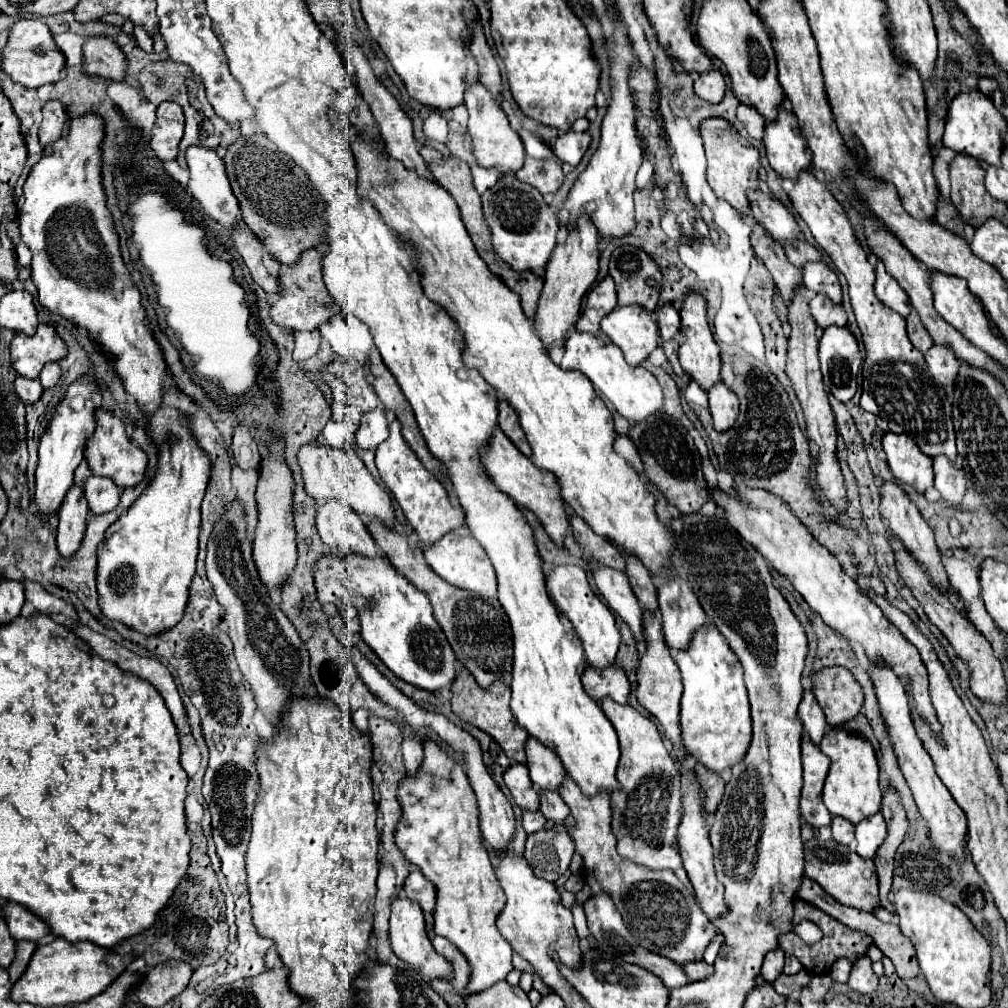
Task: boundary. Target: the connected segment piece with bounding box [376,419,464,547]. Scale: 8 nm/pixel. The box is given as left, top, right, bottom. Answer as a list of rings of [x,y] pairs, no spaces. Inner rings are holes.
[[[394,419],[390,423],[390,437],[384,443],[380,443],[376,449],[376,467],[378,467],[382,481],[386,483],[386,487],[398,501],[404,515],[408,517],[412,529],[418,533],[420,541],[426,547],[430,547],[430,543],[436,543],[442,535],[464,525],[464,511],[462,507],[452,505],[444,485],[414,455],[410,445],[404,441],[400,429],[402,425],[398,423],[398,419]]]

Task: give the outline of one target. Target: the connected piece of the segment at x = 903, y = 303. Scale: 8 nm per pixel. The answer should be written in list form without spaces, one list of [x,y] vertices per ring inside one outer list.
[[[878,261],[878,267],[876,267],[876,283],[874,283],[874,291],[876,291],[876,297],[880,299],[882,305],[886,305],[886,307],[892,309],[894,313],[902,315],[904,319],[912,313],[908,295],[900,289],[900,285],[894,281],[894,277],[886,275],[886,269],[882,267],[880,261]]]

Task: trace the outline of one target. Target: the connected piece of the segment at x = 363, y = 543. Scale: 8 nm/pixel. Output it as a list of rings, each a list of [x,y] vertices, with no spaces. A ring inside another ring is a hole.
[[[338,499],[318,503],[316,527],[322,541],[328,547],[340,549],[340,553],[352,551],[366,557],[378,555],[378,547],[370,537],[362,517],[356,515],[356,511],[350,511],[346,503],[338,503]]]

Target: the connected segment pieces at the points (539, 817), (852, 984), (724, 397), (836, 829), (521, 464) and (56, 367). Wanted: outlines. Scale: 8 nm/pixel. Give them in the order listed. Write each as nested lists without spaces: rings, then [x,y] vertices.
[[[524,811],[524,829],[526,829],[526,833],[536,833],[536,831],[540,831],[542,827],[546,827],[546,817],[540,813],[540,811],[534,811],[534,813],[530,813],[530,811]]]
[[[860,957],[856,963],[854,963],[854,969],[852,969],[852,975],[850,975],[850,981],[848,981],[848,987],[860,995],[872,995],[878,987],[878,977],[876,973],[872,971],[872,961],[870,957]]]
[[[716,383],[710,391],[710,413],[714,419],[714,429],[716,431],[728,431],[734,427],[738,419],[738,397],[724,387],[724,383]]]
[[[834,817],[832,819],[832,837],[842,845],[850,845],[854,841],[854,825],[848,819]]]
[[[500,429],[494,431],[492,443],[486,447],[486,451],[482,455],[482,463],[486,465],[486,469],[488,469],[490,477],[494,479],[494,483],[502,491],[506,491],[520,507],[526,507],[526,509],[534,511],[538,515],[538,519],[542,521],[542,525],[544,525],[546,533],[550,535],[550,539],[558,547],[564,547],[564,539],[568,535],[568,525],[570,525],[568,523],[570,515],[566,511],[564,499],[560,499],[558,479],[550,471],[534,467],[534,463],[526,455],[522,455],[518,451],[518,447],[514,447],[514,443]]]
[[[46,363],[46,367],[40,373],[40,383],[44,389],[50,389],[60,381],[60,377],[62,377],[60,363]]]

